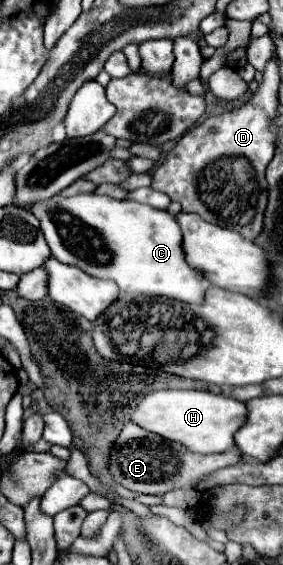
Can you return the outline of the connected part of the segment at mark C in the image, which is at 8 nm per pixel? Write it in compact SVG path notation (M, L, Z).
M84 193L68 199L54 195L52 199L34 203L30 211L38 217L42 233L52 249L52 257L56 257L60 263L78 267L98 279L110 279L120 287L120 291L130 295L168 297L198 305L204 303L204 295L210 287L210 281L202 271L196 271L186 263L182 251L182 229L176 217L168 211L160 211L134 201L116 201L110 197L100 197L96 193Z

